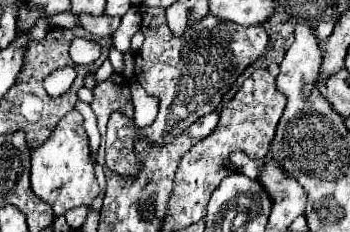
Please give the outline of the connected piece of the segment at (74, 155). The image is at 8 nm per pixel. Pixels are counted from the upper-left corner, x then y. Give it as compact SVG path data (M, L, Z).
M74 109L58 121L52 129L50 137L38 147L32 149L32 169L30 169L30 183L32 191L46 201L56 215L64 215L68 209L90 205L98 197L98 183L94 175L94 161L90 157L90 141L84 129L82 115Z

